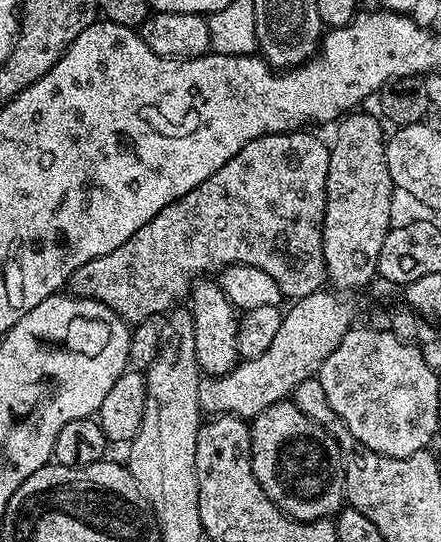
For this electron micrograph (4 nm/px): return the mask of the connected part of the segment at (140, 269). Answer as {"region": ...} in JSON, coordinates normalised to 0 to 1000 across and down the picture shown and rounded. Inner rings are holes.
{"region":[[[678,238],[635,249],[594,249],[587,256],[574,256],[562,268],[553,268],[553,275],[544,275],[544,282],[535,282],[535,290],[526,290],[526,297],[517,297],[506,308],[490,312],[490,319],[481,327],[472,327],[472,334],[463,334],[454,341],[444,341],[444,349],[417,356],[417,363],[408,363],[372,386],[363,386],[363,393],[354,393],[354,400],[345,400],[345,408],[336,408],[336,415],[308,423],[308,430],[299,430],[299,437],[290,437],[290,445],[281,445],[281,452],[272,452],[272,459],[254,459],[254,467],[236,467],[236,474],[218,474],[209,482],[181,489],[181,496],[172,496],[172,504],[163,504],[159,513],[156,542],[181,552],[227,555],[238,566],[263,576],[272,587],[283,589],[288,598],[302,600],[329,589],[365,583],[365,574],[383,576],[388,568],[410,561],[429,546],[431,524],[442,513],[481,504],[472,500],[492,502],[501,494],[524,493],[531,485],[599,496],[599,504],[608,504],[608,511],[617,511],[617,518],[626,518],[626,526],[635,526],[642,546],[658,555],[673,555],[732,535],[741,511],[728,430],[737,397],[737,336],[744,332],[748,273],[739,264],[730,266],[717,251],[701,249],[698,244],[701,240]]]}

